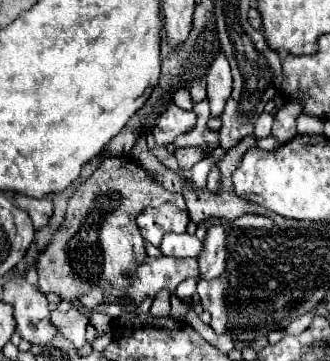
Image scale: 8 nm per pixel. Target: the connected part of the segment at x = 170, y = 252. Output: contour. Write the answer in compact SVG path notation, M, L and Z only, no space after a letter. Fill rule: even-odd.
M168 233L162 239L160 249L168 257L184 259L184 257L200 257L202 255L202 245L204 243L196 235L188 235L188 233L174 235L174 233Z

